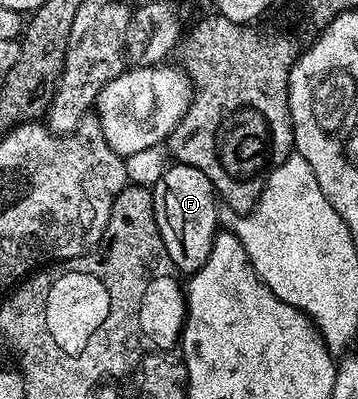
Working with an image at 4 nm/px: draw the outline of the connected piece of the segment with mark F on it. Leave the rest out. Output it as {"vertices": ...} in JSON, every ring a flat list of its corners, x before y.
{"vertices":[[176,162,165,167,162,178,151,189,151,193,158,230,162,234,162,242,166,242,166,254,170,254,170,262,174,262,177,273,197,272,206,266,206,258,210,258,218,231,218,197,210,178,206,178,206,174,194,166]]}

